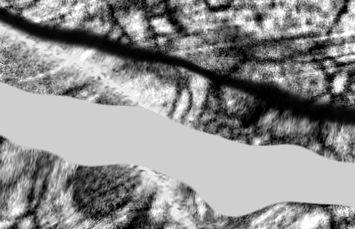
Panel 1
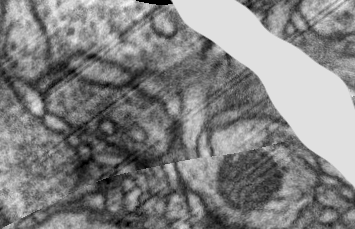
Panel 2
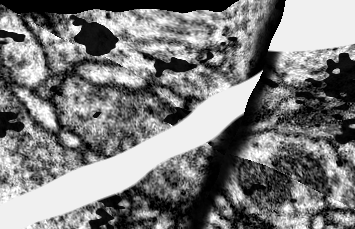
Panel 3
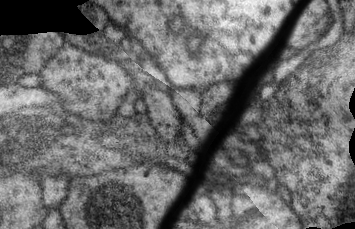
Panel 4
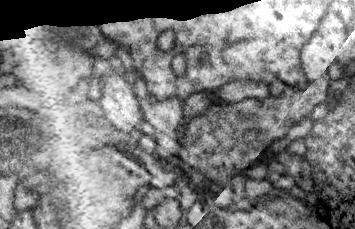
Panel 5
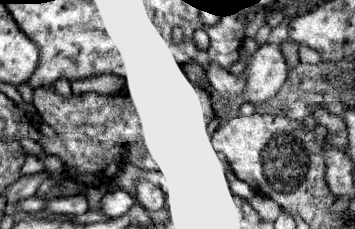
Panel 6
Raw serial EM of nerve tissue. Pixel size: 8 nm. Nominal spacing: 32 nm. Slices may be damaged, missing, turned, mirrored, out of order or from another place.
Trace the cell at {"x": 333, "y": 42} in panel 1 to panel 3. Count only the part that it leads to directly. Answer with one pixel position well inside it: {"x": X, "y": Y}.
{"x": 23, "y": 58}

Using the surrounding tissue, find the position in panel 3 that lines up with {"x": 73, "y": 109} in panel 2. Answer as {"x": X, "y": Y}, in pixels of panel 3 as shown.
{"x": 90, "y": 122}

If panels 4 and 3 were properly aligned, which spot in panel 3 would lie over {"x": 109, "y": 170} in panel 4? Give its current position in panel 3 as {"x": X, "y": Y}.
{"x": 291, "y": 135}

